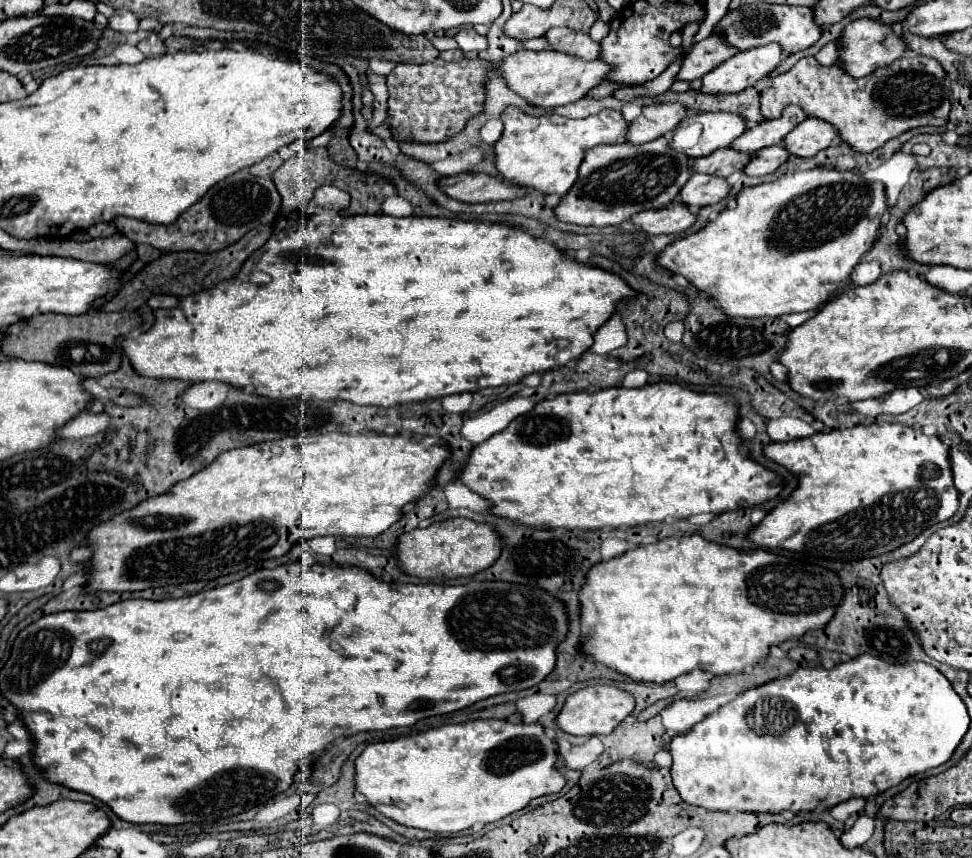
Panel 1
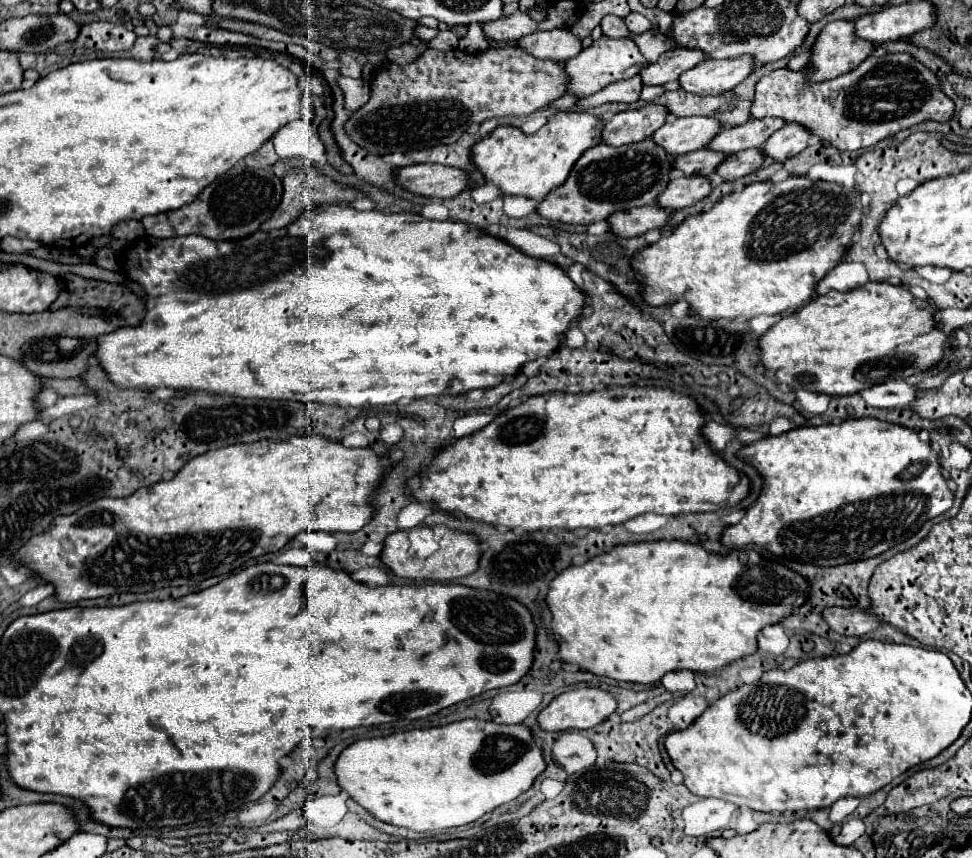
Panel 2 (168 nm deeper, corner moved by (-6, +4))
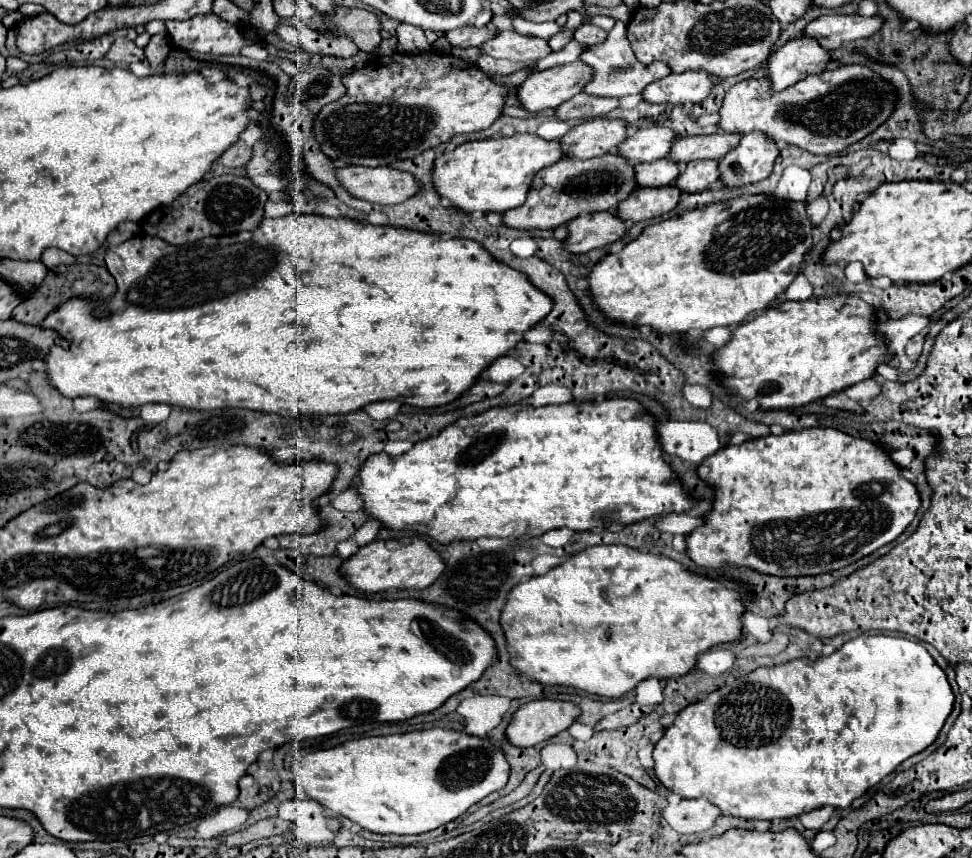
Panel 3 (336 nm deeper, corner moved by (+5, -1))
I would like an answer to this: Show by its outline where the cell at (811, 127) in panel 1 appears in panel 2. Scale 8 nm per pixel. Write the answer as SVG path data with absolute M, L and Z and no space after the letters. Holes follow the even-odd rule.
M787 123L783 129L773 133L763 145L763 153L773 161L785 161L797 153L801 153L811 139L811 131L803 129L803 125Z

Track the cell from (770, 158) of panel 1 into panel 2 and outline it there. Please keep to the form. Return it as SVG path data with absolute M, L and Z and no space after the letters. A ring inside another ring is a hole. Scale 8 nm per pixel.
M747 149L747 151L739 151L729 155L719 167L717 173L725 179L725 181L733 181L733 179L741 179L753 171L757 171L763 165L765 157L761 149Z

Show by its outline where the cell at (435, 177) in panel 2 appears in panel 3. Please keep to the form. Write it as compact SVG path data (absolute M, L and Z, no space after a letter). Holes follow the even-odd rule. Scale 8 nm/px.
M344 166L336 168L338 182L354 196L372 204L400 204L420 190L420 184L408 172L394 168Z

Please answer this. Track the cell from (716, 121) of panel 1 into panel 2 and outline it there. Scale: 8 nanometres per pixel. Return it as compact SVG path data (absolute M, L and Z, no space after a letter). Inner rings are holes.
M677 117L657 129L651 139L677 157L707 147L721 129L723 125L713 117Z

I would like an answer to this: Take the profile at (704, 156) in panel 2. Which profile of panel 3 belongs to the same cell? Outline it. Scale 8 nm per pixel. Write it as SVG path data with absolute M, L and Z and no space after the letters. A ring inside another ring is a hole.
M664 158L656 162L642 162L636 164L636 184L638 186L668 186L680 174L678 164Z

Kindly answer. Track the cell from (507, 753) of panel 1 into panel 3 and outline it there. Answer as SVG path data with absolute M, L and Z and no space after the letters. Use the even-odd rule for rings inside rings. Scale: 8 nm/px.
M430 728L392 736L360 736L334 748L316 750L292 764L296 788L324 808L352 820L360 828L376 834L422 834L434 830L480 802L494 790L500 790L510 778L510 764L502 750L488 738L476 738L466 732Z

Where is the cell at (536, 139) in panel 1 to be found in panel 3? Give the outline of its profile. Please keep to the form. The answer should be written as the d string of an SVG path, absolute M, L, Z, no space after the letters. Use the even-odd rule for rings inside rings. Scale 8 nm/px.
M514 134L508 138L466 142L436 158L432 168L434 190L464 214L506 212L518 208L526 200L536 172L556 164L560 158L564 158L560 144L556 140L548 142L538 134Z

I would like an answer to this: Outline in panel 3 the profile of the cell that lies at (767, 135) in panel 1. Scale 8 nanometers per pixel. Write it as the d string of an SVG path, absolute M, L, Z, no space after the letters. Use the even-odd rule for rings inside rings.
M726 132L676 138L668 158L674 160L676 164L688 164L692 160L720 160L724 154L728 154L728 150L738 146L738 142L740 134L726 134Z

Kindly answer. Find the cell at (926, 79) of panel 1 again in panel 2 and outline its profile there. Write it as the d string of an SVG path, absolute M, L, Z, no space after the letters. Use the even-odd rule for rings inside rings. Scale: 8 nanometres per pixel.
M873 53L859 69L823 83L807 85L807 75L811 67L799 71L785 67L761 77L755 85L751 115L795 121L841 151L873 147L901 129L923 121L947 123L955 115L955 103L941 91L937 75L909 53Z

